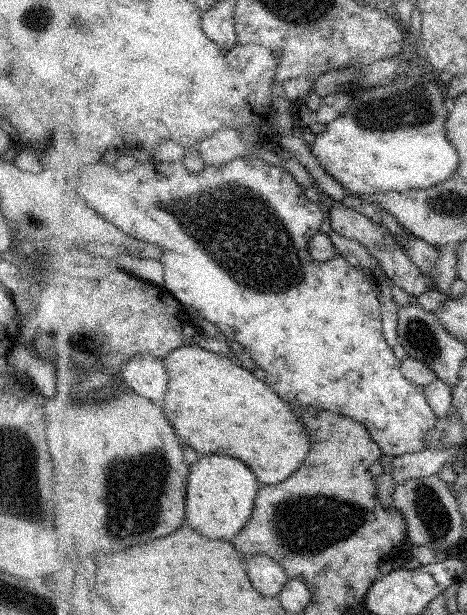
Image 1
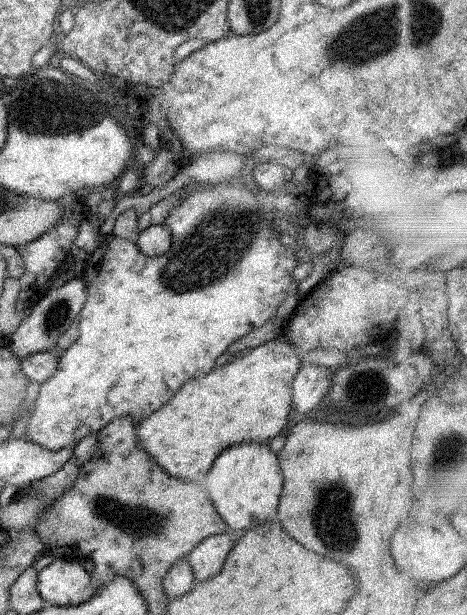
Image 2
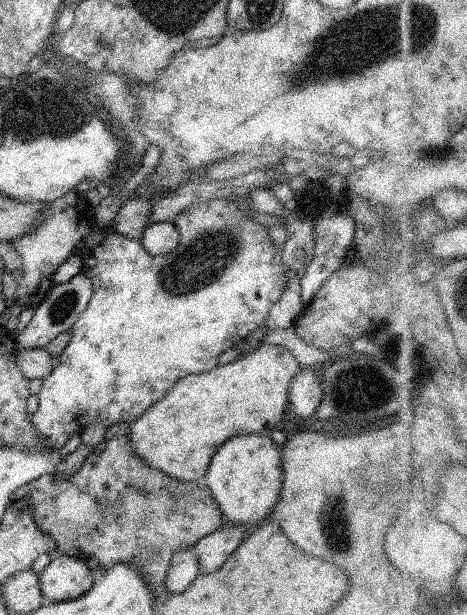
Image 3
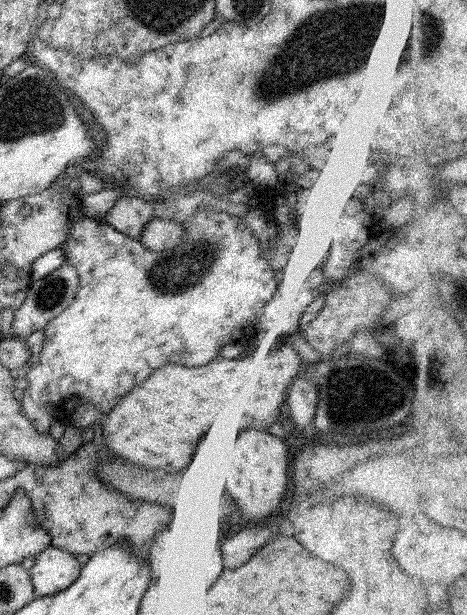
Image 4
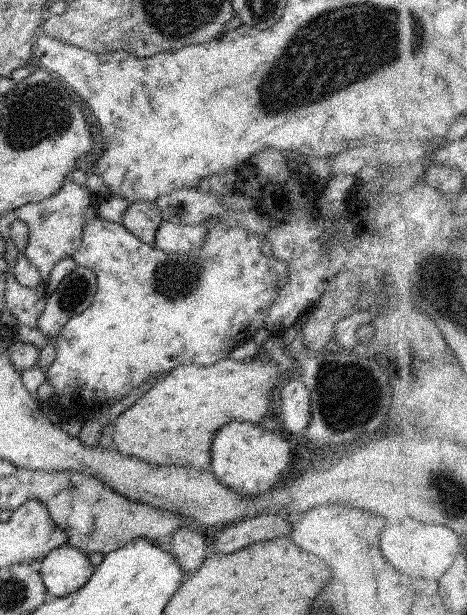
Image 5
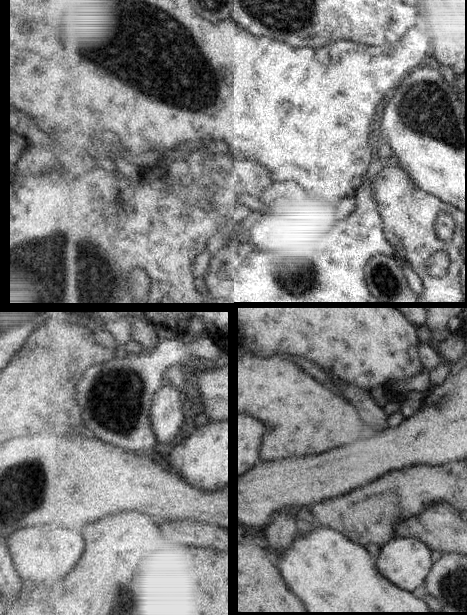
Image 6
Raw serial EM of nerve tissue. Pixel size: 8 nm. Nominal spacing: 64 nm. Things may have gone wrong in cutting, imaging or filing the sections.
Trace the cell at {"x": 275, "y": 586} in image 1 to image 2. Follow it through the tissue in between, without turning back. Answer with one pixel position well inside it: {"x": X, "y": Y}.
{"x": 207, "y": 559}

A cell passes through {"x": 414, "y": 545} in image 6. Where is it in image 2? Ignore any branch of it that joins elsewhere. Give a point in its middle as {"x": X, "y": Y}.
{"x": 65, "y": 584}

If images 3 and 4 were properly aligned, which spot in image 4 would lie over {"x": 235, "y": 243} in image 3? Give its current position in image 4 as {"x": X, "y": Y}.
{"x": 229, "y": 241}

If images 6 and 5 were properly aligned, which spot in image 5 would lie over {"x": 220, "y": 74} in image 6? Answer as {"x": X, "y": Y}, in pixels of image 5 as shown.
{"x": 256, "y": 79}

